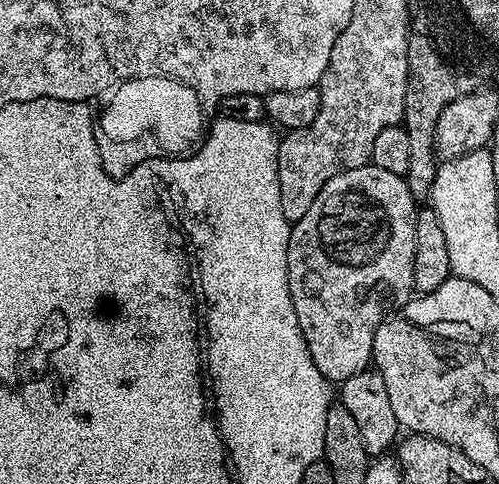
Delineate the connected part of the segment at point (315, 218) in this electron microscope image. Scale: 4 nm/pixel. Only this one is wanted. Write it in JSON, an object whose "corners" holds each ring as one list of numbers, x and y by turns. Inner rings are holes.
{"corners":[[371,163,328,179,308,212,293,222,288,239,288,291,312,361,327,381,341,383,371,368,380,323,411,300,417,218,416,198,406,186,406,178,380,171]]}

